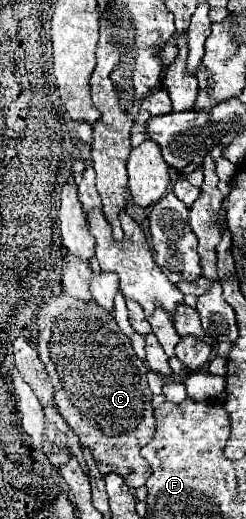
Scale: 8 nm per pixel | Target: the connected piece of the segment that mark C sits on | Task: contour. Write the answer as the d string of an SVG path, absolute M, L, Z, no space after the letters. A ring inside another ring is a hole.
M56 294L48 296L44 304L40 304L40 312L36 312L36 332L40 332L40 348L38 356L44 360L42 350L48 350L46 360L56 360L58 388L70 396L68 406L58 406L64 420L78 434L80 444L88 448L98 462L98 470L102 474L114 472L126 480L130 488L142 486L150 476L148 462L140 456L142 446L146 446L156 430L154 412L152 412L152 392L146 382L146 364L134 354L130 346L130 338L124 336L110 312L104 312L96 300L76 300L76 296Z

